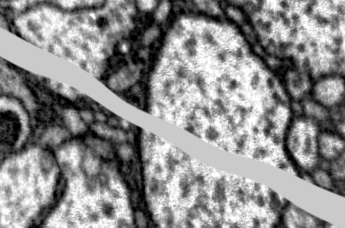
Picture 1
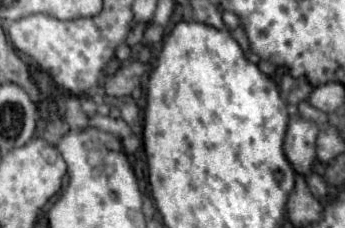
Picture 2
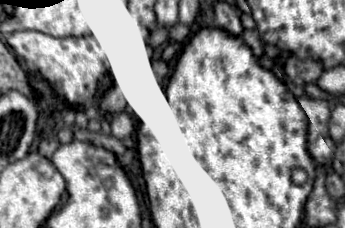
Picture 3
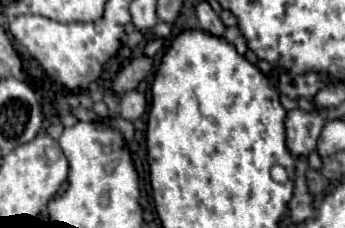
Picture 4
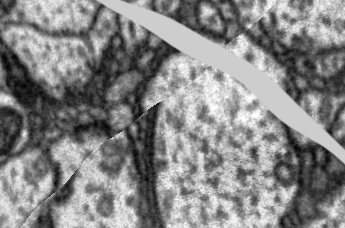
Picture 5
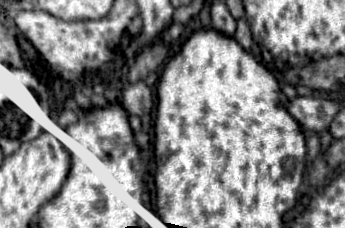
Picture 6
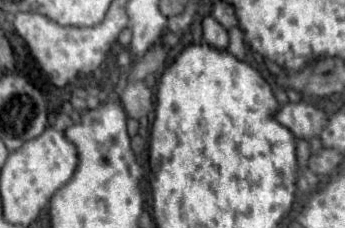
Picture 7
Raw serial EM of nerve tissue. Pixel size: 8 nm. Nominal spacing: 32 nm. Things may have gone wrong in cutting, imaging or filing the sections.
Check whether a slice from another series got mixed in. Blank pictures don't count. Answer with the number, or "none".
none

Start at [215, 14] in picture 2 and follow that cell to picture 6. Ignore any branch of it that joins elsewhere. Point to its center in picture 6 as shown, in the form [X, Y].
[221, 18]

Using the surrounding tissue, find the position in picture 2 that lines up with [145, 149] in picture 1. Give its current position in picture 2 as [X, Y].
[149, 142]

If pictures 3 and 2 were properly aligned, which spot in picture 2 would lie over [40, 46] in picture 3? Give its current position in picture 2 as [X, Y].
[41, 33]

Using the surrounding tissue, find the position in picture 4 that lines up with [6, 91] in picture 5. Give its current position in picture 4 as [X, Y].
[18, 79]

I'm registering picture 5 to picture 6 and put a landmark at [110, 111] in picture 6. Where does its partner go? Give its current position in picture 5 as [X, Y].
[95, 127]

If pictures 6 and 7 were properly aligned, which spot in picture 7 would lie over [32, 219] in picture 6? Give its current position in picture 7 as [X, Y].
[43, 208]

